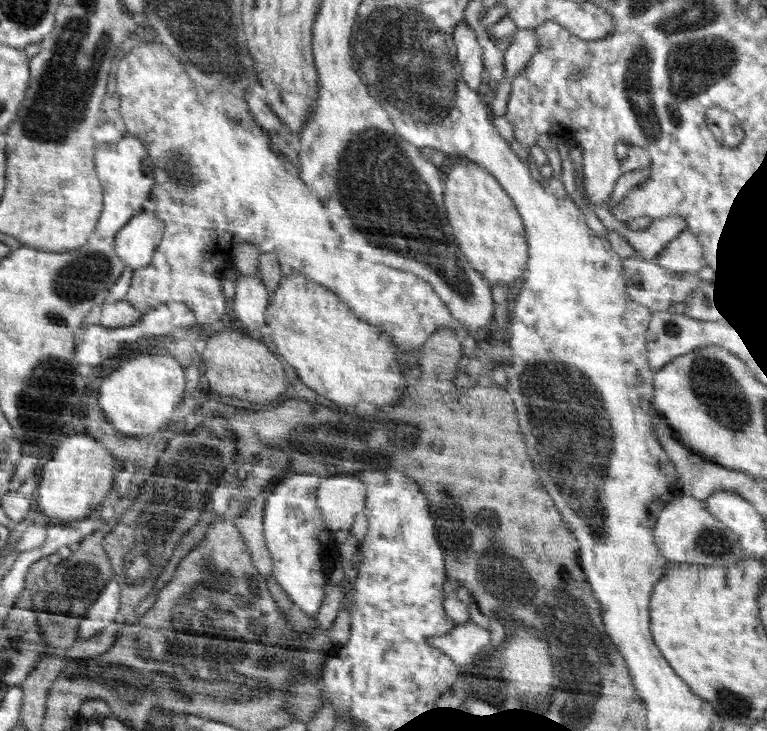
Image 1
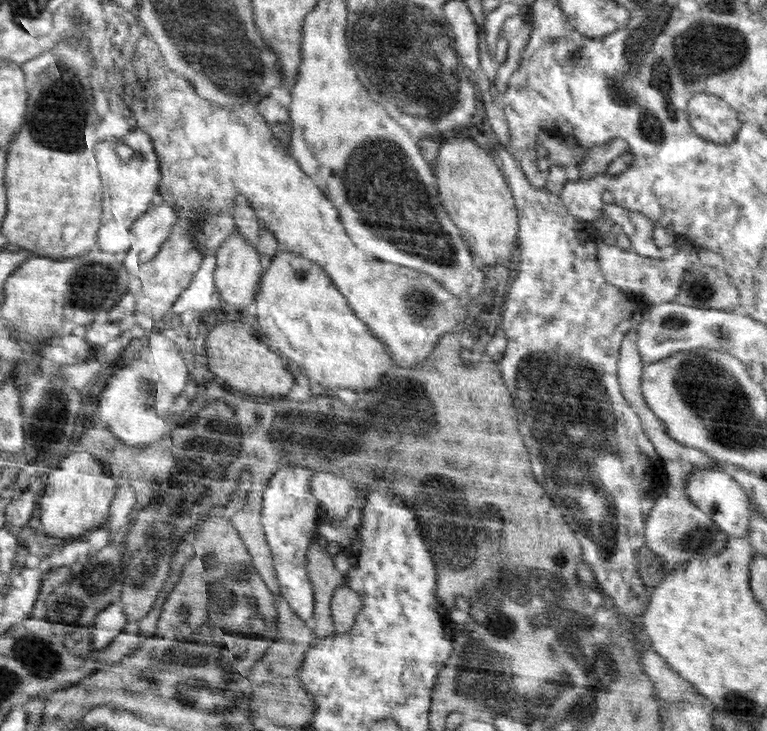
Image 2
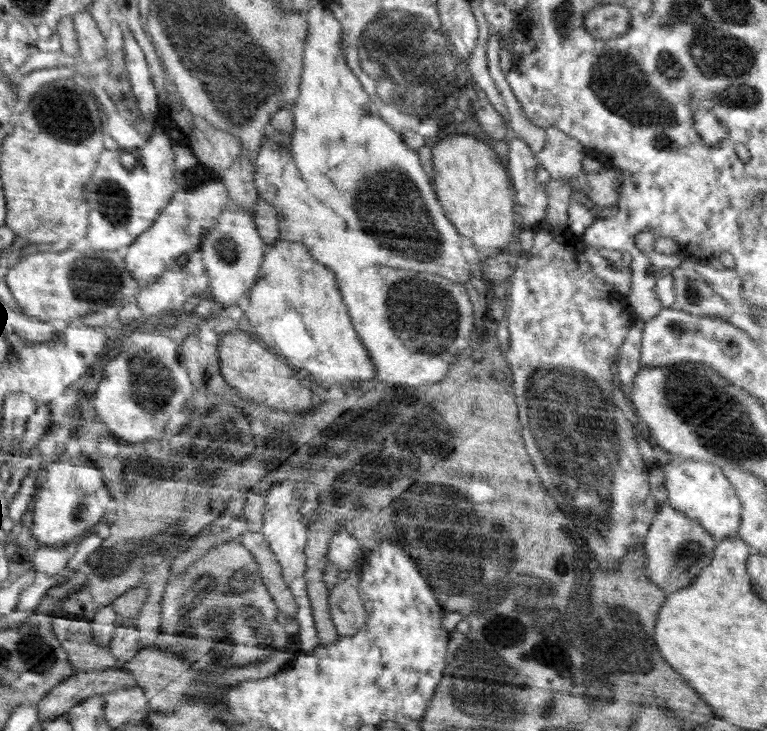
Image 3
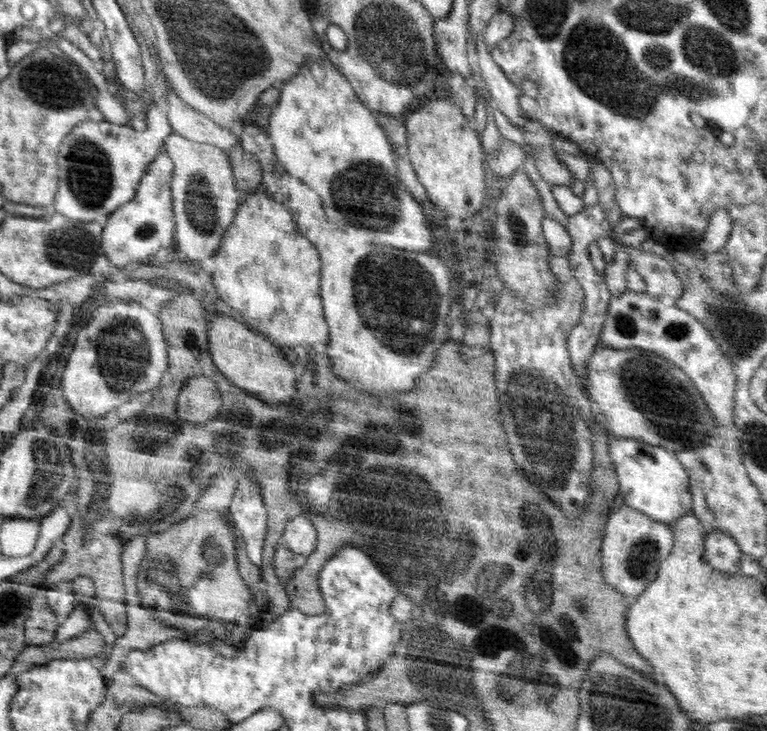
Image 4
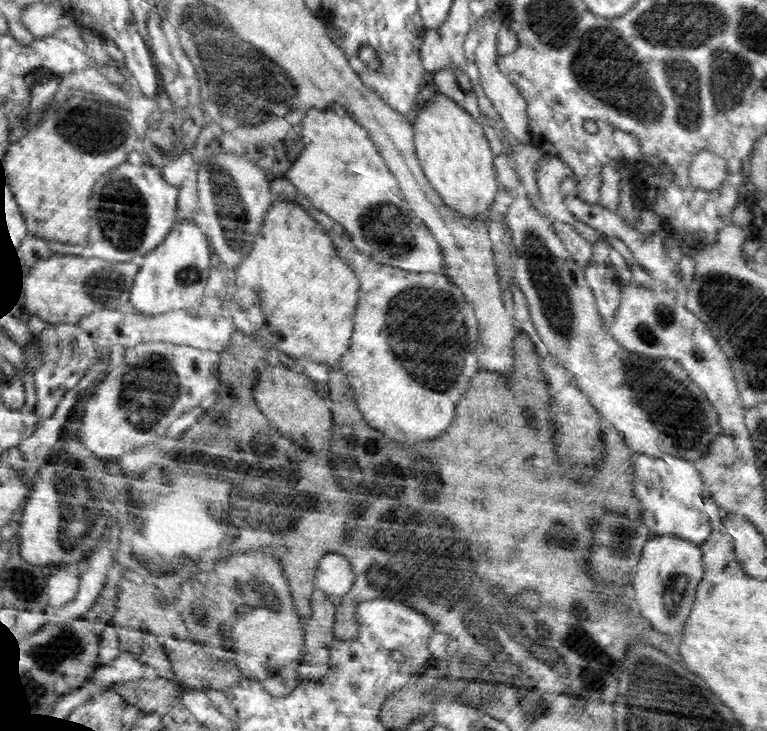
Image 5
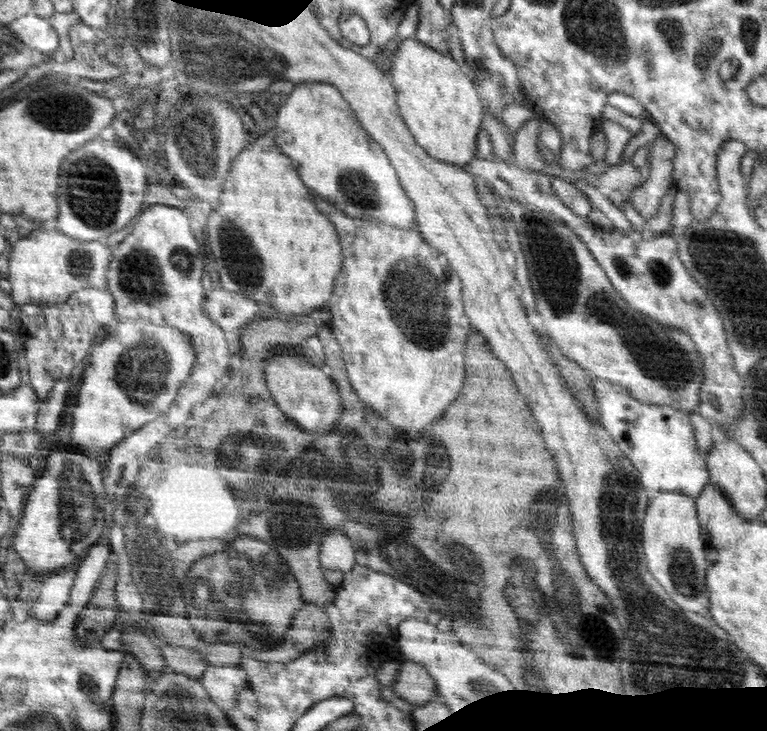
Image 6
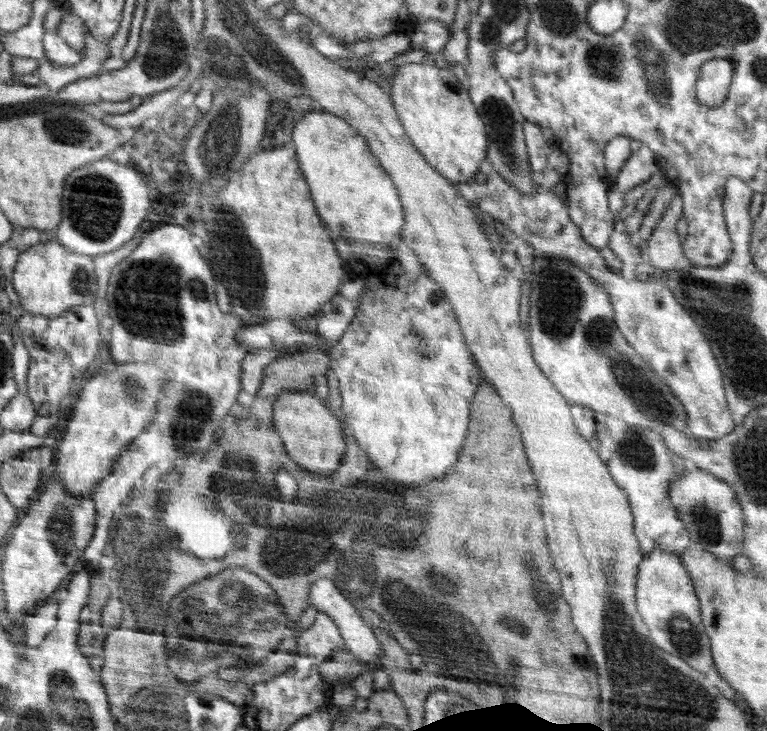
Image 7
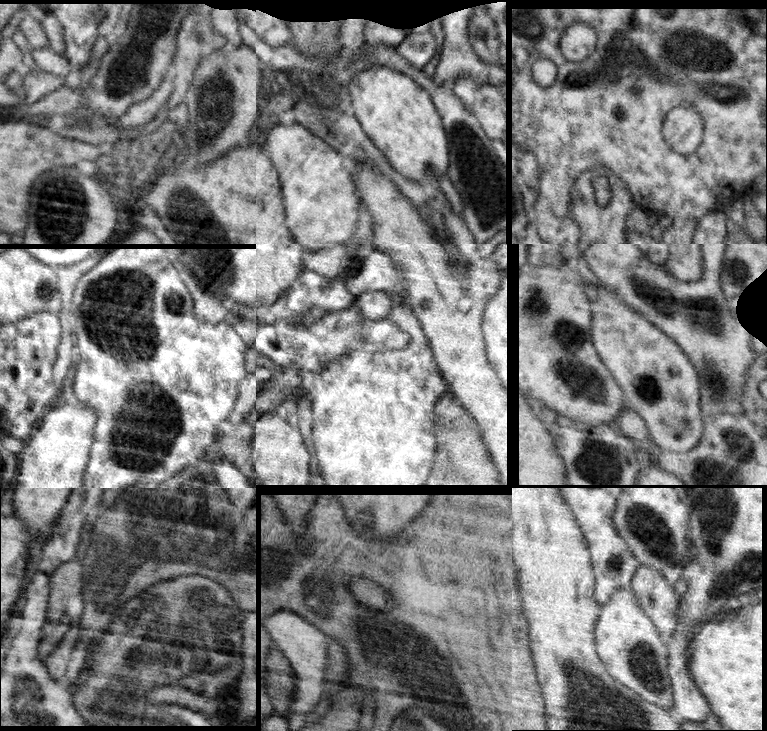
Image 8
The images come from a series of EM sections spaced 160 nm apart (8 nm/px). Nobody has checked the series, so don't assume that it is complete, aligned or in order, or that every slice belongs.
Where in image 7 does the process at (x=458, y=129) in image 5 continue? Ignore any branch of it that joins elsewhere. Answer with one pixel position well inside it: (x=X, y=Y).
(x=433, y=104)

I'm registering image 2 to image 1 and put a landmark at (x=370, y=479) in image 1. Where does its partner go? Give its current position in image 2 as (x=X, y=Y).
(x=367, y=471)

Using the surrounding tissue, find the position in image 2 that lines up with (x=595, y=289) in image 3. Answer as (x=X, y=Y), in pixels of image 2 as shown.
(x=592, y=281)

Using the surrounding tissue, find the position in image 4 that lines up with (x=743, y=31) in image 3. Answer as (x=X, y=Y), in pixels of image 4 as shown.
(x=727, y=23)

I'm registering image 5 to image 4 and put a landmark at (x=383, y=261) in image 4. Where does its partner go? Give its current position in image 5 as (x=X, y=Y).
(x=418, y=292)

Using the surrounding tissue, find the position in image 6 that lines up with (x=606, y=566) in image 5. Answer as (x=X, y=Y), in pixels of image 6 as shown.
(x=610, y=519)

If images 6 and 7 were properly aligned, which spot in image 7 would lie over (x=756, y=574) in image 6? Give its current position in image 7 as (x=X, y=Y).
(x=745, y=622)

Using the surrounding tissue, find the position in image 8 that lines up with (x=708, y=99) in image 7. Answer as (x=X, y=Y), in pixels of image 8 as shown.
(x=681, y=128)

